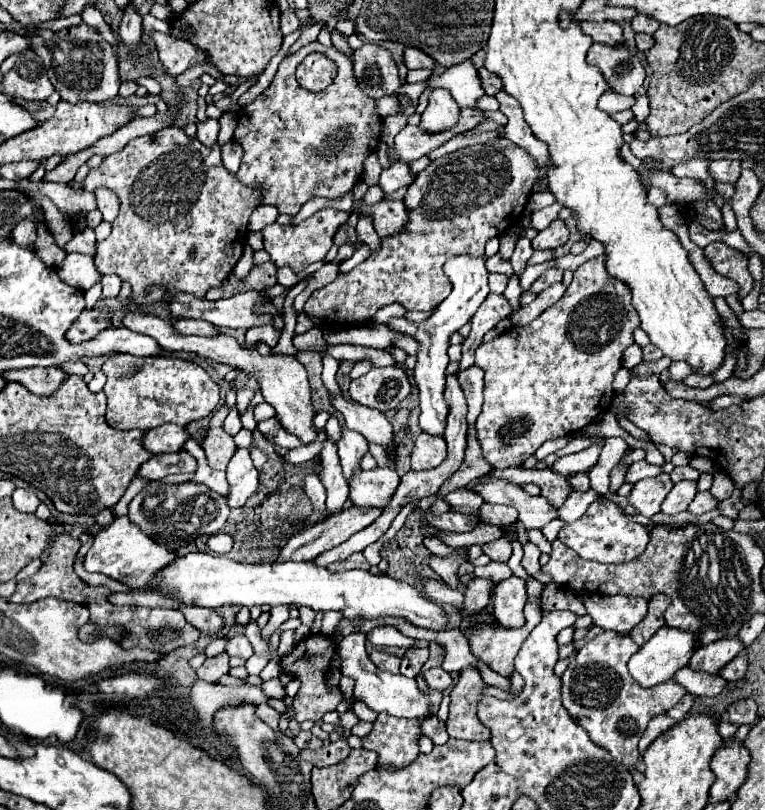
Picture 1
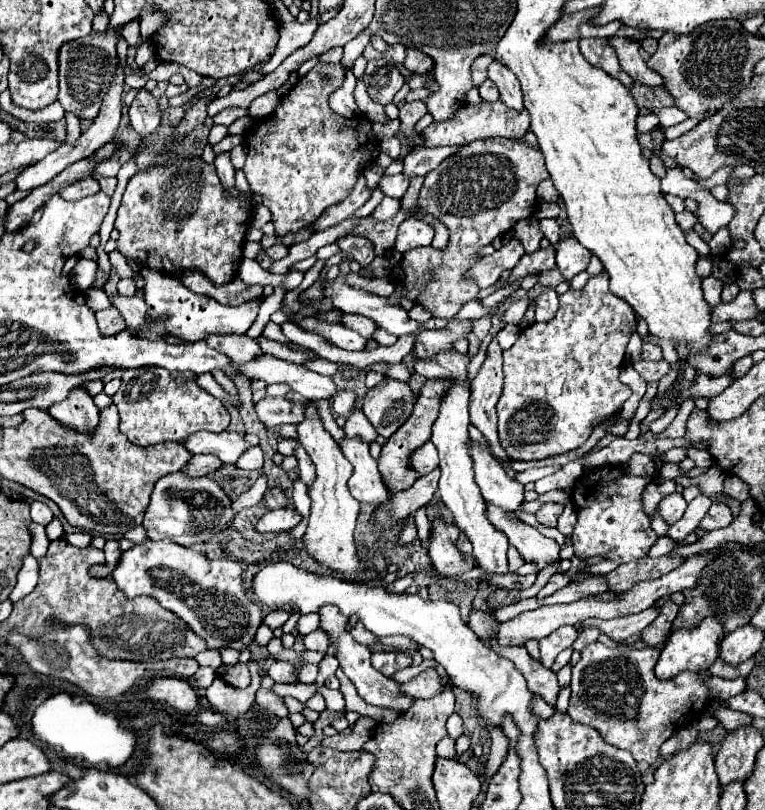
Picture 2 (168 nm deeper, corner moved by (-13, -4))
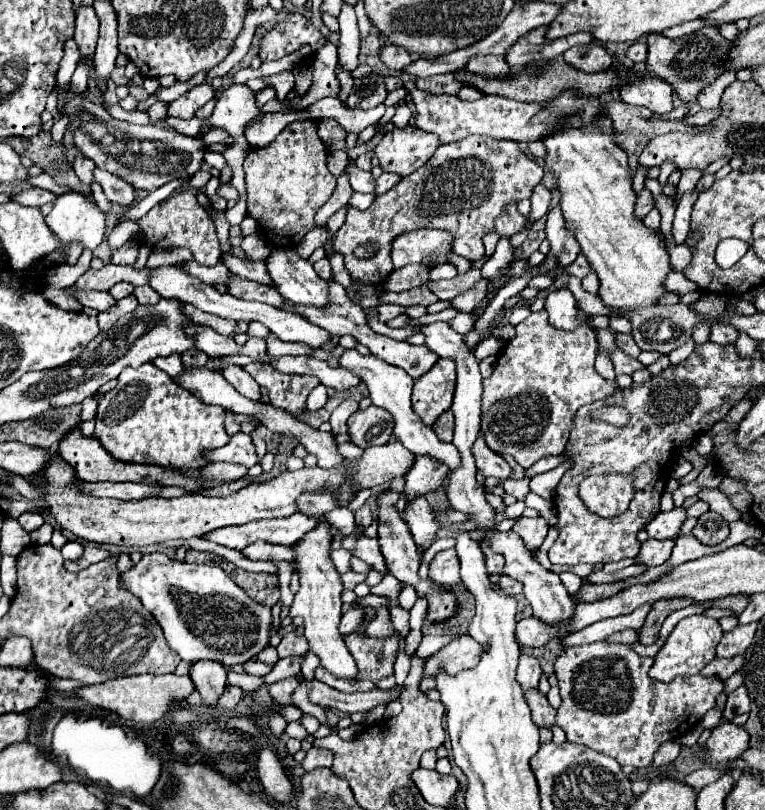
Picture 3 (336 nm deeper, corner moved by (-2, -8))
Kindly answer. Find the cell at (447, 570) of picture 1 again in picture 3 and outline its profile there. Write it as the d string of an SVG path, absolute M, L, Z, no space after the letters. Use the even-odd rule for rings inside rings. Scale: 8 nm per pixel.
M420 498L412 504L408 504L406 512L402 512L404 520L410 526L410 532L418 544L420 550L428 550L432 546L432 542L436 540L438 534L438 520L430 508L430 504L426 502L426 498Z

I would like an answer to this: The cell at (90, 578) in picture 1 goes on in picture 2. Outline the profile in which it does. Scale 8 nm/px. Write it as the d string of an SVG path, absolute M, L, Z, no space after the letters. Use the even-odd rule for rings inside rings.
M107 540L103 552L105 552L105 562L89 568L91 576L95 576L95 578L103 578L103 576L109 575L116 567L121 556L119 544L115 540Z

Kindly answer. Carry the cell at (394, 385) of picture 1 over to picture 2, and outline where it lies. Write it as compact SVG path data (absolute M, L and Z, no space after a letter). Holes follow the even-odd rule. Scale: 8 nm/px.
M383 380L363 400L363 414L383 438L389 438L411 416L411 410L413 392L397 380Z

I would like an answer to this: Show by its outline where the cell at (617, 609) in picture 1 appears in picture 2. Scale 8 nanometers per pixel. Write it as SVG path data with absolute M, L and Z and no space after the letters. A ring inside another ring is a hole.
M657 608L643 610L639 614L629 614L613 620L585 620L583 626L597 626L603 634L607 634L611 640L621 642L633 634L639 634L645 626L649 626L659 616Z

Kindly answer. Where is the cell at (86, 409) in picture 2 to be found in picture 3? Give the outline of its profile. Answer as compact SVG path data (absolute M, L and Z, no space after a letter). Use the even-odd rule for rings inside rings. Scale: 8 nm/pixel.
M80 424L76 428L72 428L70 432L64 434L64 438L60 440L58 444L58 452L60 456L72 464L78 472L78 476L82 476L84 482L152 482L152 480L162 480L162 484L168 484L168 486L182 486L186 488L188 492L196 492L200 490L200 478L198 480L192 480L192 478L186 478L182 472L170 472L170 470L164 470L160 466L152 466L152 464L126 464L126 462L118 462L114 460L106 450L104 446L100 446L100 440L96 436L84 436L82 430L80 430Z

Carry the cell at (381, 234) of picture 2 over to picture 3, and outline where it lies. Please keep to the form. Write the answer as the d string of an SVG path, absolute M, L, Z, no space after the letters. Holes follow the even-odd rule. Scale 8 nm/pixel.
M470 136L460 142L442 144L434 152L432 160L420 168L420 172L412 172L392 190L376 196L368 210L362 212L354 206L348 206L346 222L340 226L336 236L332 236L332 248L346 256L346 268L352 278L370 284L382 284L392 270L392 238L396 238L400 232L418 228L452 232L456 254L476 262L484 256L482 238L494 230L496 218L508 204L518 204L520 200L530 198L532 188L540 184L542 176L544 170L512 140ZM356 246L376 248L376 254L370 258L350 256Z

